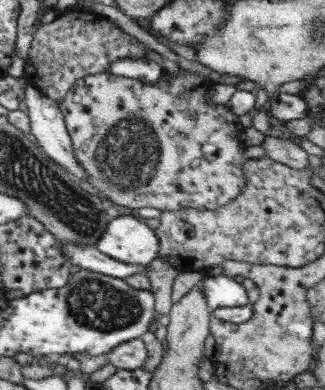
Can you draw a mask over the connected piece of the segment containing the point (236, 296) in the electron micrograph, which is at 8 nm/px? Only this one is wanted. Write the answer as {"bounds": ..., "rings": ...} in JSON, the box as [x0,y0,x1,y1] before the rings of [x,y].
{"bounds":[196,273,250,310],"rings":[[[205,273],[205,278],[196,286],[202,288],[212,310],[250,304],[245,287],[233,277]]]}

